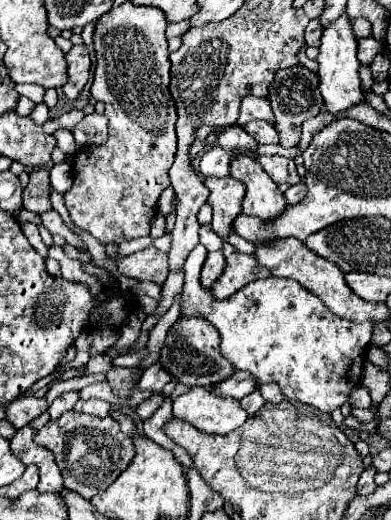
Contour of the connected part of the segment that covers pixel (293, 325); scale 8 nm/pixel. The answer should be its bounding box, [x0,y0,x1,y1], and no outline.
[182,244,374,414]

